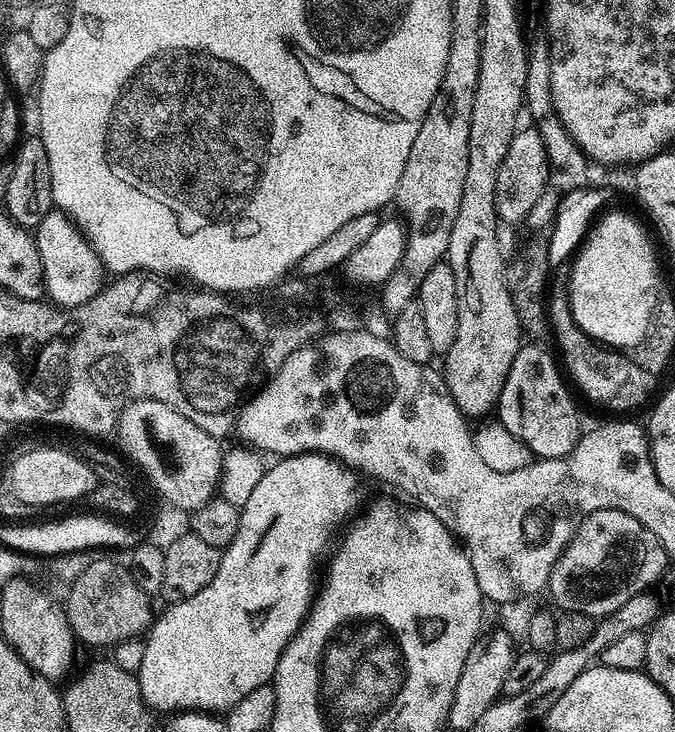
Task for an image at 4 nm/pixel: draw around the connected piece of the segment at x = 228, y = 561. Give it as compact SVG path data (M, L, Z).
M301 452L298 456L286 456L275 461L277 464L265 471L264 477L255 486L254 492L247 499L244 507L240 508L240 525L238 534L234 534L234 542L230 542L228 548L223 549L218 566L218 574L214 574L210 586L206 590L198 590L194 598L186 598L177 604L168 604L165 612L155 617L150 631L146 636L146 655L142 658L142 666L138 673L140 689L144 695L144 702L149 709L176 708L172 710L199 710L209 714L224 714L232 708L250 690L258 686L268 684L276 675L276 667L280 661L280 655L286 650L288 643L296 636L308 619L310 609L314 604L314 597L318 592L318 580L316 584L316 563L320 555L328 548L332 535L344 524L344 519L356 508L356 479L357 473L353 469L343 465L339 460L318 452Z

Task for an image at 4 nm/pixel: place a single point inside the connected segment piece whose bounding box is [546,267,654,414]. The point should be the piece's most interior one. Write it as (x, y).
(608, 376)

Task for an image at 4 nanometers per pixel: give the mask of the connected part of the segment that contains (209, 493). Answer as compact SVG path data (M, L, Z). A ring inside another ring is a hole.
M143 400L137 404L124 418L123 438L132 454L131 463L148 475L149 482L165 496L169 505L191 514L217 495L222 471L221 441L194 426L190 418L182 418L166 402Z

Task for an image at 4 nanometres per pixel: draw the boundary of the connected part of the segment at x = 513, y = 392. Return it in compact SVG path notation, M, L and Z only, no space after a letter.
M521 347L514 358L514 366L510 366L510 374L506 374L498 401L499 423L510 430L515 440L530 449L533 457L541 460L564 459L571 454L582 435L580 416L568 393L569 385L554 356L553 360L550 353L540 348Z

